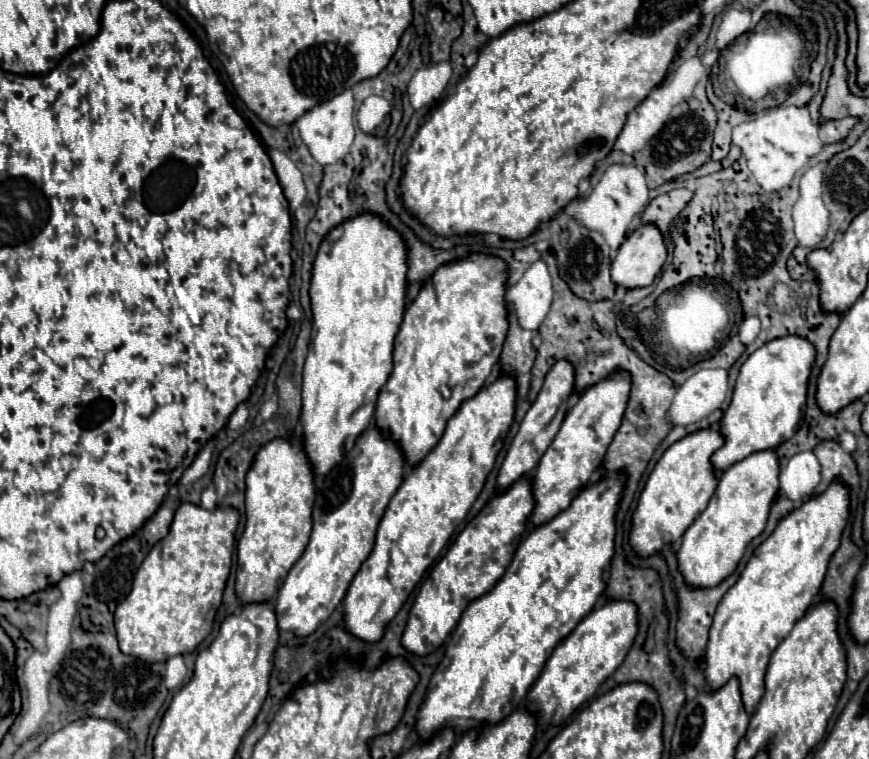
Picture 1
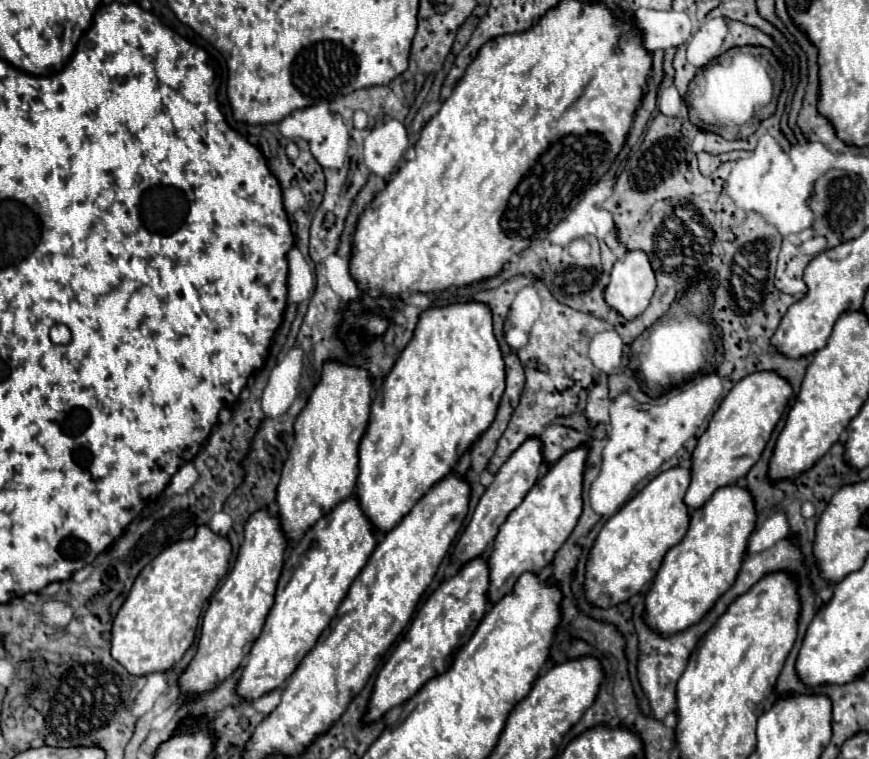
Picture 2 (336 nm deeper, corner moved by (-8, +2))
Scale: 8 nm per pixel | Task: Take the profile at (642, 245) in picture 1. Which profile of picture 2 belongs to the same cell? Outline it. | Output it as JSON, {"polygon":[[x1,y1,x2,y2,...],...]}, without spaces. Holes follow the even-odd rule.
{"polygon":[[627,251,611,269,605,301,623,319,635,319,647,309,655,283,655,273,647,255,643,251]]}

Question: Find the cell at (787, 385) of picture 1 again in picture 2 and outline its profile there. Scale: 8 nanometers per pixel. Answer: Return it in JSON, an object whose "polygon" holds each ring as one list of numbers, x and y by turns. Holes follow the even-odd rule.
{"polygon":[[753,373,741,379,741,383,725,395,719,409,713,413,707,431,697,439,691,455,691,485,683,499,689,509,703,507,717,489,735,485,747,475,747,471,759,461,791,393,787,379,777,373]]}

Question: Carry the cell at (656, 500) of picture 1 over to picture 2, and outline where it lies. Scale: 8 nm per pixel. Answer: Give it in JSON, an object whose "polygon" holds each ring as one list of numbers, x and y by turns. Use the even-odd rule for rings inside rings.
{"polygon":[[673,467,659,473,643,491,639,491,629,503,613,515,597,535,589,559,585,565,585,599,593,607,609,609,633,595,645,593,647,585,655,577,669,547,677,545,689,527,689,511,683,503,689,487,689,469]]}

